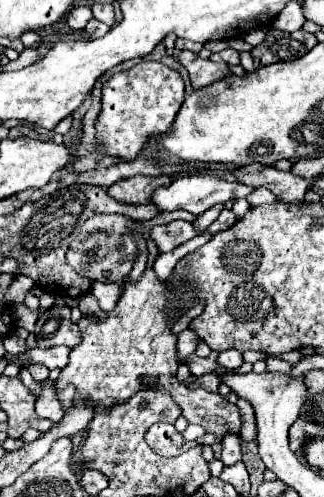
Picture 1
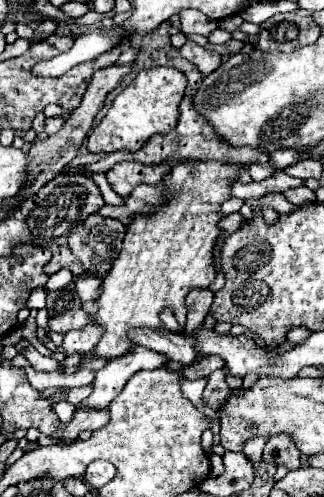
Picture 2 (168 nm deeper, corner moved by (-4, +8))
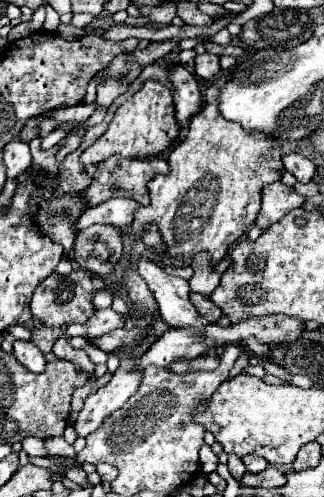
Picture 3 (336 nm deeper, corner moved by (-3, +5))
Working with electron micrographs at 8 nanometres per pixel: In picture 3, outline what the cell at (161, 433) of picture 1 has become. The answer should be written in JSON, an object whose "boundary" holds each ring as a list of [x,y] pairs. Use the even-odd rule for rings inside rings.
{"boundary":[[[204,444],[199,452],[200,472],[204,475],[213,473],[217,469],[217,455],[211,451],[211,447]]]}

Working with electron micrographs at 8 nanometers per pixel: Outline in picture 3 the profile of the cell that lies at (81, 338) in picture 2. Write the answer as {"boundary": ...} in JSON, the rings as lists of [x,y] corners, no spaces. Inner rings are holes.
{"boundary":[[[111,307],[99,309],[99,311],[95,311],[95,315],[87,321],[89,331],[87,331],[85,337],[87,337],[87,339],[91,339],[91,337],[101,337],[101,335],[105,335],[105,333],[109,333],[109,331],[113,331],[113,329],[123,327],[123,325],[125,325],[125,315],[113,311]]]}

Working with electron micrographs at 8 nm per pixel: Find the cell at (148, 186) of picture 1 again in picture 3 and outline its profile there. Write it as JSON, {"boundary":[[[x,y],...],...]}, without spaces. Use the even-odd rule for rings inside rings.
{"boundary":[[[119,155],[109,157],[107,161],[103,161],[91,181],[91,185],[83,191],[83,203],[87,203],[89,207],[95,207],[99,203],[105,203],[111,197],[127,197],[127,199],[135,199],[139,205],[147,205],[149,201],[149,189],[147,183],[159,175],[159,173],[167,173],[169,165],[165,159],[159,157],[145,157],[145,159],[125,159]]]}

